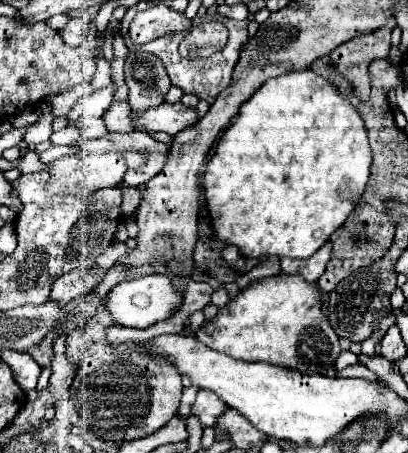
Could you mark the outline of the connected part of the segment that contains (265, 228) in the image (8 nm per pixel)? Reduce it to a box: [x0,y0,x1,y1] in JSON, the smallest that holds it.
[203,68,373,258]

